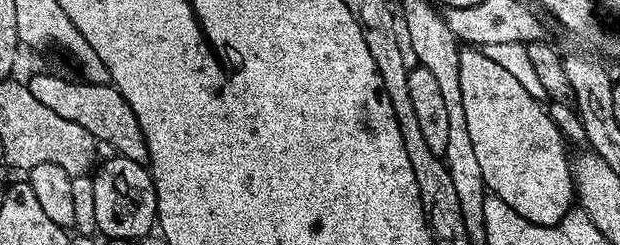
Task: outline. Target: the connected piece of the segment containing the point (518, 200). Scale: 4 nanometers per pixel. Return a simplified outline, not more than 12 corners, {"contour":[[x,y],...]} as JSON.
{"contour":[[477,46],[459,54],[486,189],[532,224],[575,204],[544,106]]}

